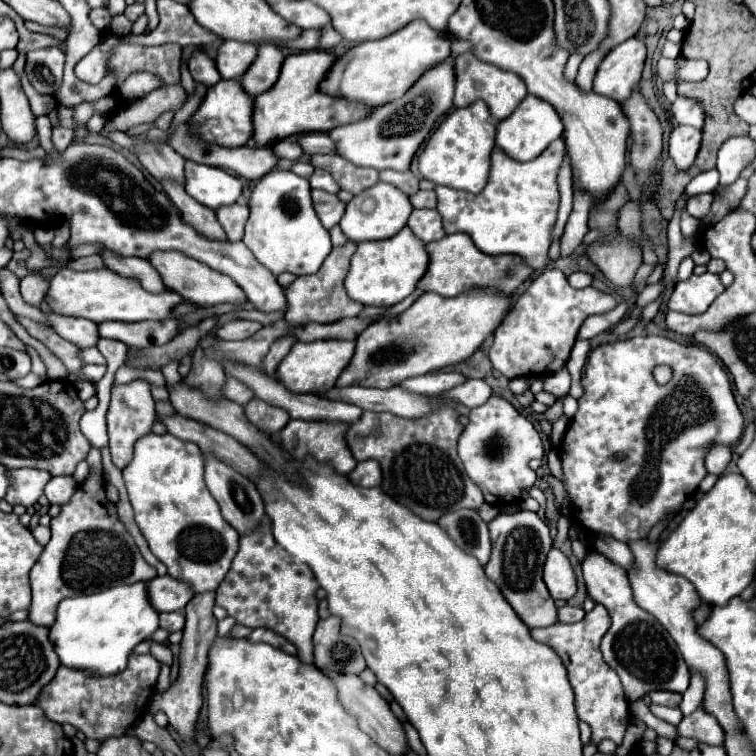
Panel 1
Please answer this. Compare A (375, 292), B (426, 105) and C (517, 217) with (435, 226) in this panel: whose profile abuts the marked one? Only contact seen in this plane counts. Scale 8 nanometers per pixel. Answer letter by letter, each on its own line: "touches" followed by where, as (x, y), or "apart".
A: touches (415, 235)
B: apart
C: touches (441, 221)

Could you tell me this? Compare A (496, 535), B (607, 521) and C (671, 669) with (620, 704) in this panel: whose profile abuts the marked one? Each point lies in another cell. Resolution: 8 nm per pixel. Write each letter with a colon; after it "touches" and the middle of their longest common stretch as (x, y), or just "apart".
A: touches (544, 626)
B: apart
C: touches (602, 653)

